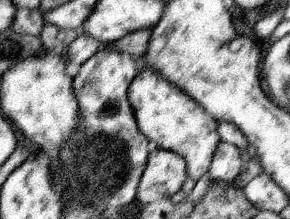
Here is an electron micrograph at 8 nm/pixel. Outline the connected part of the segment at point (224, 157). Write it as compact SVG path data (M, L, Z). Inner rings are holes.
M220 142L215 150L207 176L212 182L225 184L237 183L241 172L241 152L238 146L229 142Z

